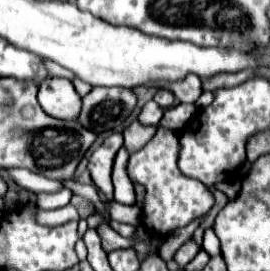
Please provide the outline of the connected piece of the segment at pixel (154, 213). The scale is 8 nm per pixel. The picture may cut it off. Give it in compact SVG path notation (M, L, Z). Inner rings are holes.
M159 125L153 139L141 151L131 155L127 163L127 173L131 181L141 183L147 189L143 199L141 223L147 227L151 235L159 235L161 239L165 239L173 229L189 225L193 219L201 217L205 211L213 207L213 193L197 179L181 175L177 167L177 155L179 155L179 137L171 129Z

